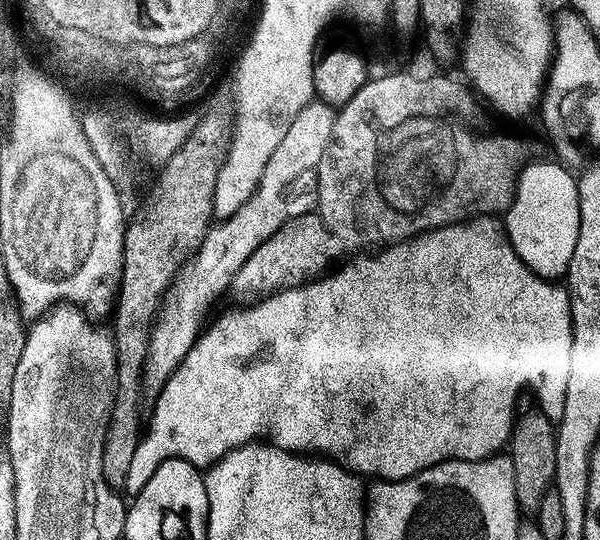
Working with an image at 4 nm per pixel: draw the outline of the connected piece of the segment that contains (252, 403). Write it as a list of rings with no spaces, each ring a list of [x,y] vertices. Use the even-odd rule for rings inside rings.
[[[481,214],[456,224],[447,224],[444,228],[431,228],[419,236],[381,247],[373,251],[376,252],[373,256],[353,255],[335,270],[295,286],[282,287],[279,291],[252,302],[257,304],[252,304],[249,308],[232,308],[229,312],[222,313],[221,321],[216,320],[210,326],[208,324],[196,337],[194,346],[186,358],[182,358],[178,370],[170,374],[166,386],[155,397],[152,417],[149,420],[147,417],[138,450],[134,450],[134,459],[130,461],[130,471],[126,473],[123,491],[128,494],[140,492],[142,486],[150,482],[150,474],[154,474],[161,462],[169,458],[185,460],[204,470],[221,460],[230,450],[261,438],[267,438],[288,452],[319,454],[337,464],[343,464],[348,471],[364,478],[372,476],[371,478],[382,480],[405,480],[407,476],[418,474],[446,459],[481,460],[499,453],[503,449],[500,447],[509,443],[512,426],[518,415],[516,399],[524,387],[536,395],[536,400],[540,403],[537,404],[539,411],[559,418],[566,398],[566,374],[570,374],[572,315],[568,290],[563,283],[547,280],[546,277],[531,272],[514,250],[505,225],[496,220],[499,219],[495,215]],[[267,308],[272,308],[272,352],[267,352],[260,345],[260,339],[264,336],[262,329],[252,328],[248,332],[248,319]]]

